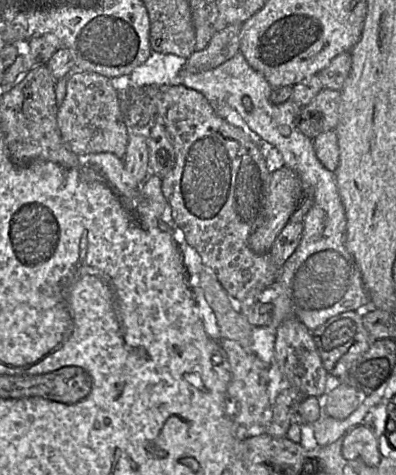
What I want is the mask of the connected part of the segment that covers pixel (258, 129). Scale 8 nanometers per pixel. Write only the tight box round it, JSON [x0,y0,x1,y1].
[180,52,372,331]

